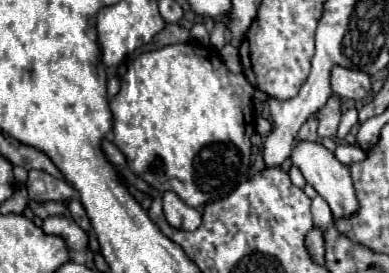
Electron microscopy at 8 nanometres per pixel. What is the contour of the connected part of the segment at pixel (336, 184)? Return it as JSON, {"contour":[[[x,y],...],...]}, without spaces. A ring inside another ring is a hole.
{"contour":[[[297,141],[293,151],[291,151],[291,161],[293,165],[297,165],[305,177],[305,181],[309,185],[315,187],[315,191],[329,203],[331,211],[335,217],[345,217],[351,215],[353,211],[357,211],[357,199],[355,199],[355,191],[353,191],[353,181],[349,175],[349,169],[345,165],[341,165],[337,161],[337,157],[323,147],[321,143],[311,143],[311,141]]]}

